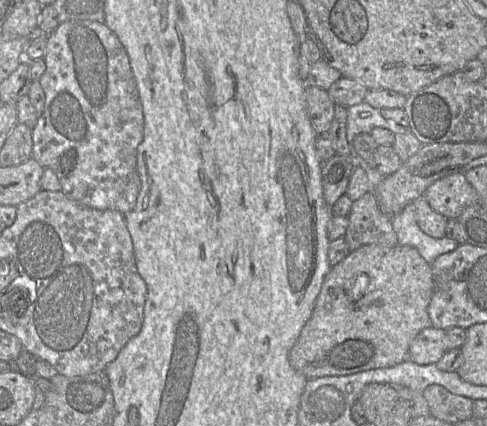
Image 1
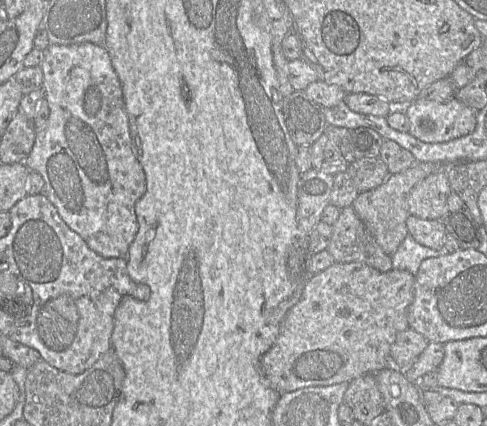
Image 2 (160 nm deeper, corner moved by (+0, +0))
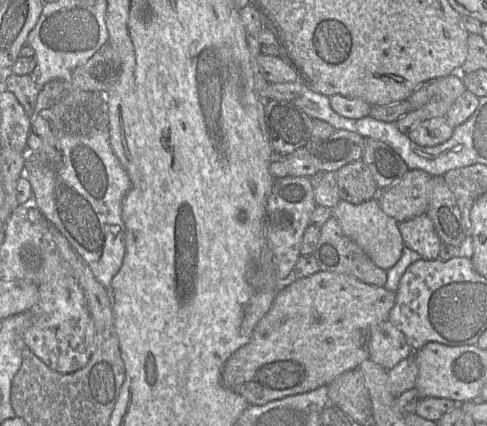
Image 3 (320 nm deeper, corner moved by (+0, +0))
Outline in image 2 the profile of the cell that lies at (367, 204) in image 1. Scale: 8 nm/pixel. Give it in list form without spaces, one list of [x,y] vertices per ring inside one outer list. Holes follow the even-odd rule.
[[[352,206],[340,209],[326,250],[334,262],[362,262],[380,272],[392,269],[391,256],[377,244]]]

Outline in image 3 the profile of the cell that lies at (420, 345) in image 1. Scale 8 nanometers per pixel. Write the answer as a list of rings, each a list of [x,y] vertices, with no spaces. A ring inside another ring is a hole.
[[[388,320],[372,328],[368,350],[369,359],[386,370],[394,368],[414,352],[404,334]]]

